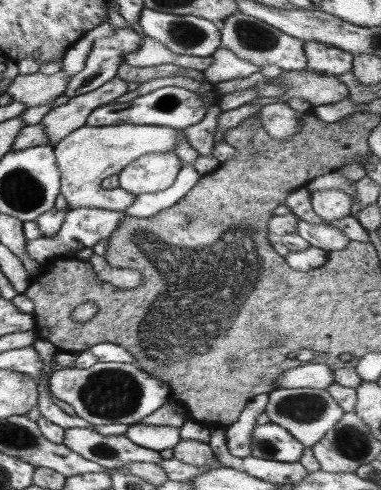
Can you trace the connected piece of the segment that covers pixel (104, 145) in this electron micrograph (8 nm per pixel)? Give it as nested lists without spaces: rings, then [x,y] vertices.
[[[122,124],[105,127],[82,126],[53,146],[60,172],[60,193],[72,208],[81,205],[123,212],[131,207],[134,196],[121,189],[103,189],[102,181],[118,175],[123,168],[146,154],[175,152],[178,130],[157,125]]]

